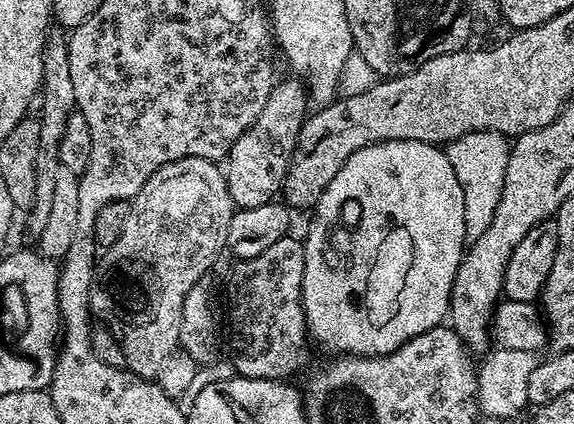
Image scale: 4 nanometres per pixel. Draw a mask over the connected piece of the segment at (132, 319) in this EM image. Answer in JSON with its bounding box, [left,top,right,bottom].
[89,156,235,380]

